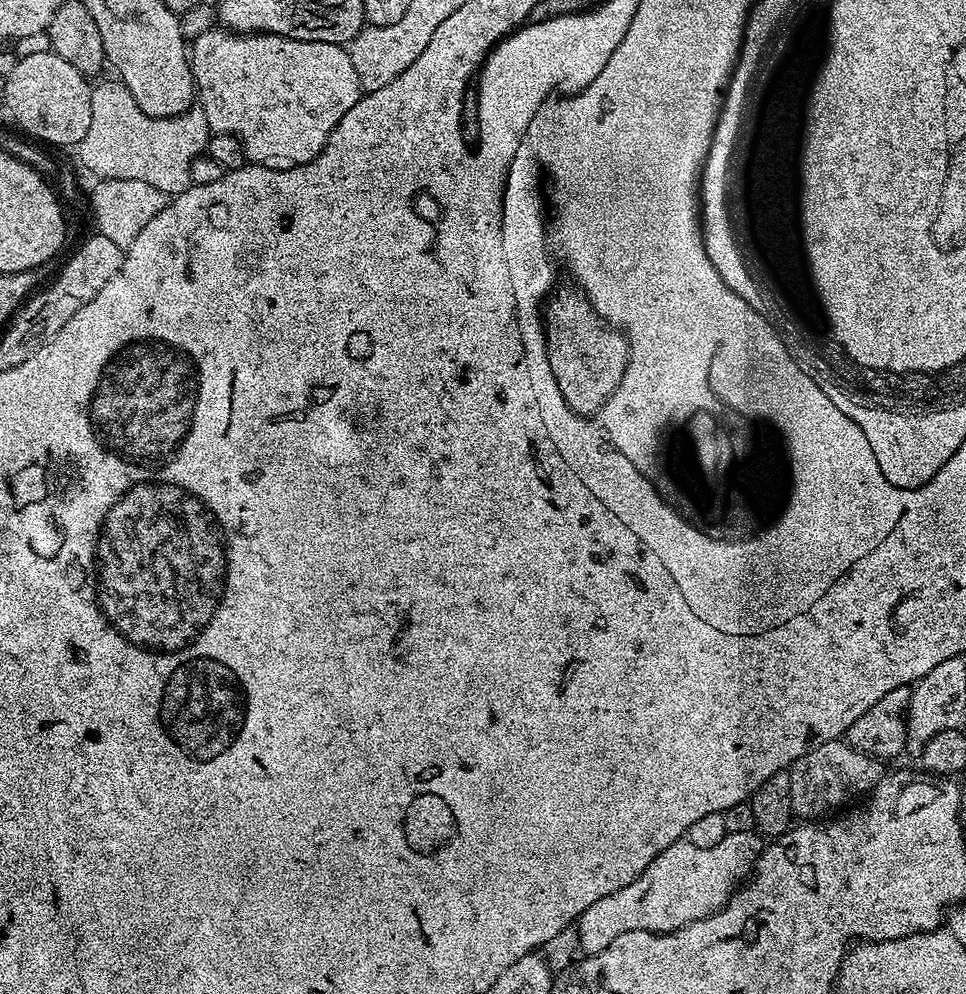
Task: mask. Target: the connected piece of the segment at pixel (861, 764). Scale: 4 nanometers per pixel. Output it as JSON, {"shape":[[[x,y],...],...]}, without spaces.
{"shape":[[[843,739],[814,744],[811,750],[798,757],[791,768],[787,769],[790,774],[790,802],[793,813],[808,822],[827,817],[851,805],[855,796],[863,797],[871,793],[885,775],[884,768],[885,765],[876,757],[859,752]]]}

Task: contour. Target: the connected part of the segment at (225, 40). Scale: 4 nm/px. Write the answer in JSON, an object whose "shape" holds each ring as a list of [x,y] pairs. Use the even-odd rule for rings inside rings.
{"shape":[[[213,26],[208,31],[201,33],[200,37],[190,44],[190,63],[192,66],[192,82],[195,95],[198,97],[198,108],[204,111],[204,120],[212,132],[226,132],[238,138],[240,148],[244,152],[245,161],[253,164],[264,164],[267,168],[290,168],[294,164],[305,164],[323,152],[334,126],[358,102],[362,95],[362,89],[358,82],[358,74],[354,74],[354,62],[350,62],[350,54],[343,44],[331,44],[330,42],[318,42],[317,40],[295,40],[285,36],[275,36],[273,32],[254,32],[241,34],[231,30],[225,30],[220,26]]]}

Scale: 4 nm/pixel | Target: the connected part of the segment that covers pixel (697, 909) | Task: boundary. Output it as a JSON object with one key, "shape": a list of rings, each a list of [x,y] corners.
{"shape":[[[752,830],[729,832],[718,846],[694,846],[686,838],[676,840],[666,846],[630,886],[622,886],[622,890],[598,898],[594,906],[586,906],[574,925],[580,939],[579,951],[593,956],[606,950],[618,934],[630,930],[673,932],[714,914],[730,899],[738,882],[755,869],[761,847],[761,837]]]}

